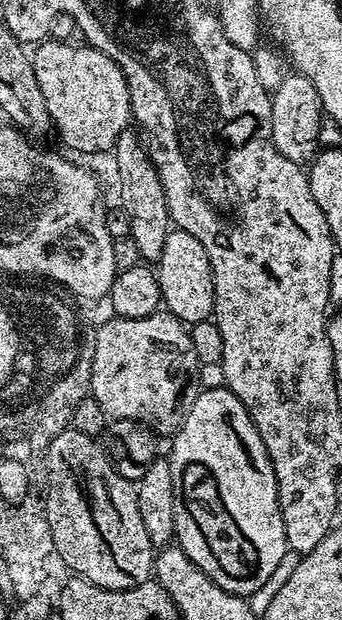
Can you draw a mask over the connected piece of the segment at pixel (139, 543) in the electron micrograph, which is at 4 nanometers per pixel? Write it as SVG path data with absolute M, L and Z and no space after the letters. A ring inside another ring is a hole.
M73 428L62 430L49 444L47 455L67 460L73 466L73 484L91 516L91 522L103 542L105 552L111 556L111 562L133 580L134 586L152 581L155 568L156 547L152 546L145 524L141 520L141 508L137 504L136 483L125 480L109 464L100 443L85 436Z

